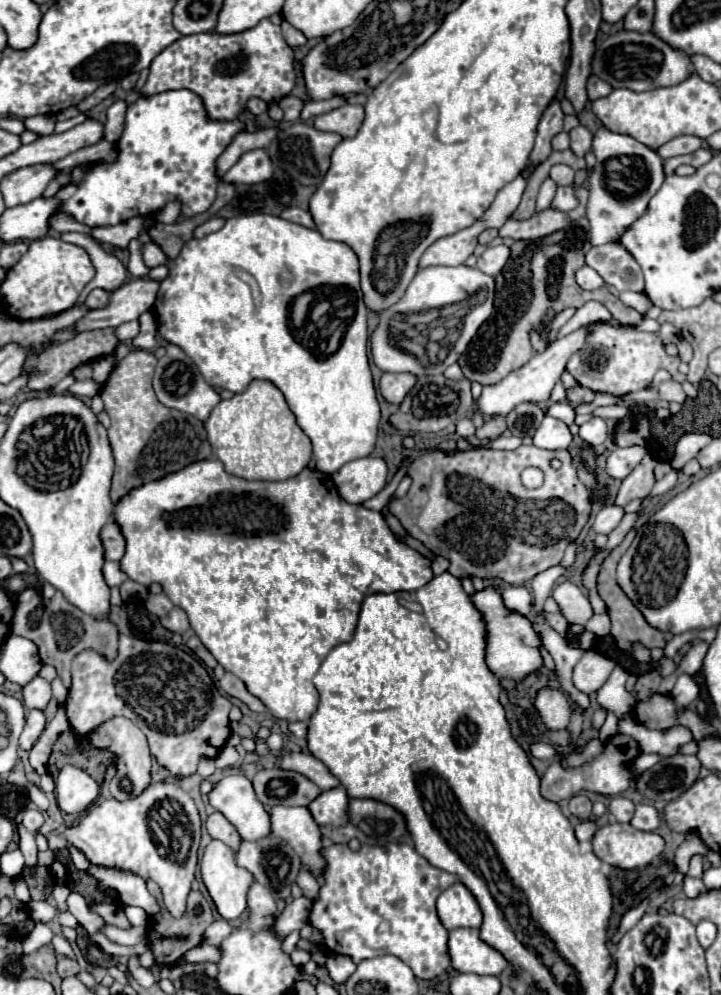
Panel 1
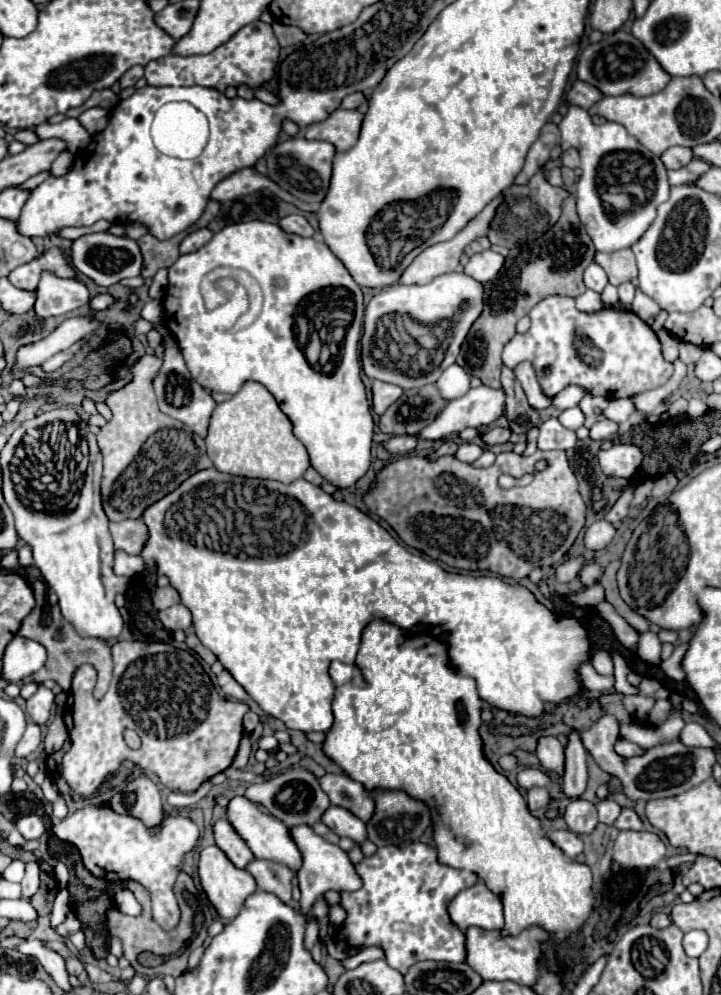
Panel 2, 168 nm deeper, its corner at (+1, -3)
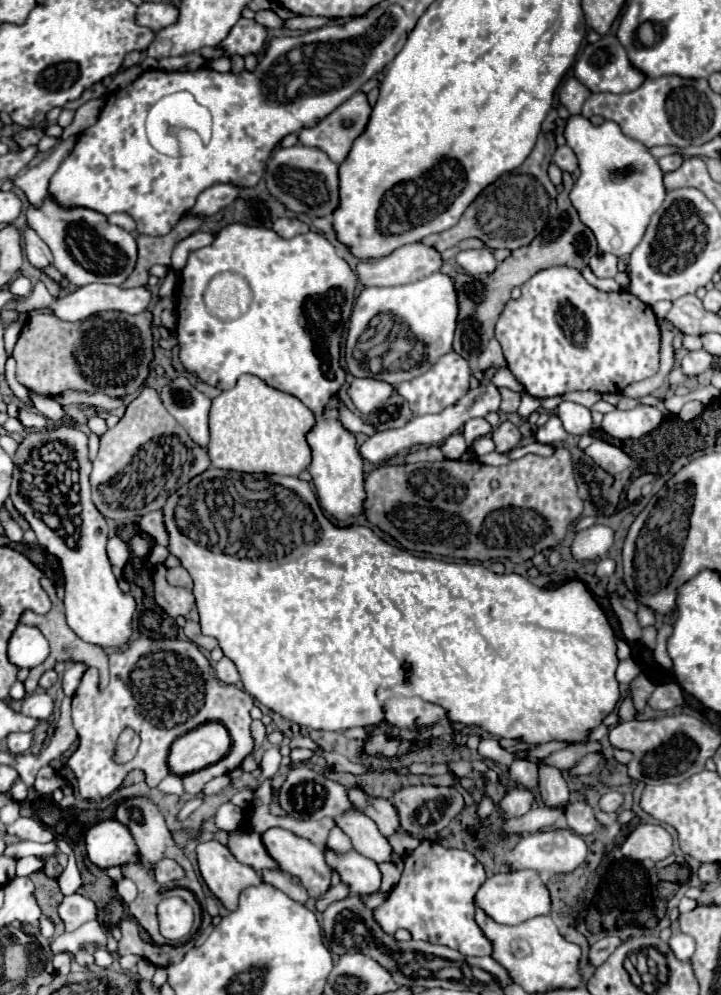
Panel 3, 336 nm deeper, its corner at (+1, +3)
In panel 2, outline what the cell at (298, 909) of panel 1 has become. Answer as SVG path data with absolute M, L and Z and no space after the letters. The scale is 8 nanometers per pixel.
M295 825L295 827L289 829L289 833L291 833L291 839L295 841L297 849L301 851L301 857L303 857L299 873L297 873L299 889L301 889L299 905L301 905L301 913L303 915L309 911L313 901L317 897L321 897L329 889L335 889L335 891L355 891L355 889L361 887L361 879L357 877L357 873L353 869L353 863L349 861L347 853L339 845L333 845L333 843L325 841L309 825Z

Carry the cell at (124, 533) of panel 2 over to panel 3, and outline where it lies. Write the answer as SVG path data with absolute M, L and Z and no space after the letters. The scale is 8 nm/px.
M151 511L149 515L143 515L139 521L139 527L143 527L145 533L167 533L163 521L163 511Z

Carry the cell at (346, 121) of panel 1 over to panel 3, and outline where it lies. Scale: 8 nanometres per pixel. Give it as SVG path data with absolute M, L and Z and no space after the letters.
M357 91L353 97L349 97L345 103L341 103L335 111L331 111L325 119L321 119L315 127L303 129L299 133L299 143L305 147L315 147L315 149L327 153L327 157L339 165L347 159L353 141L365 131L369 117L371 117L371 105L367 101L367 95L363 91Z

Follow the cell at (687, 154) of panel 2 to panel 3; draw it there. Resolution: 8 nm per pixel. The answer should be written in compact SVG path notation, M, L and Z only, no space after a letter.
M667 155L667 157L661 157L661 159L657 159L657 163L659 163L659 167L661 167L661 171L663 173L671 173L671 171L675 171L679 165L681 165L681 157L679 155Z

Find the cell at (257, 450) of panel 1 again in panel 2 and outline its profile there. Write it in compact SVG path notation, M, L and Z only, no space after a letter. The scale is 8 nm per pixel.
M247 381L239 393L215 407L205 445L213 465L229 475L275 479L287 485L301 479L309 467L309 453L293 435L289 417L285 417L275 397L257 381Z

